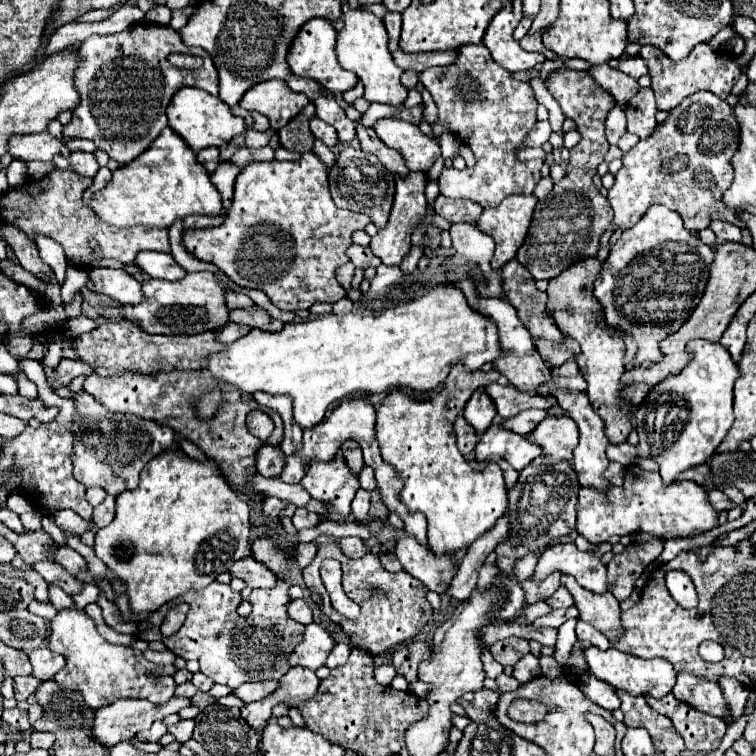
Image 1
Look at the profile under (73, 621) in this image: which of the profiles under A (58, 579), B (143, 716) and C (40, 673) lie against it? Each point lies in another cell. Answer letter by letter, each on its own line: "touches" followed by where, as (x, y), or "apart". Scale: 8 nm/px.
A: apart
B: touches (136, 698)
C: touches (58, 653)

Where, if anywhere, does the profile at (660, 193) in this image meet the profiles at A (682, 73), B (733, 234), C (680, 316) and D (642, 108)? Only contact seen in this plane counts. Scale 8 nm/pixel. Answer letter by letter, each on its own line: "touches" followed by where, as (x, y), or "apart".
A: touches (696, 92)
B: touches (724, 220)
C: touches (667, 208)
D: touches (651, 133)

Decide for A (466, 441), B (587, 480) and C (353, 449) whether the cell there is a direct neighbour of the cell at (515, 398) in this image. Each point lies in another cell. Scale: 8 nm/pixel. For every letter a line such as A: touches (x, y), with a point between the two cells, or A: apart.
A: apart
B: touches (554, 396)
C: apart

